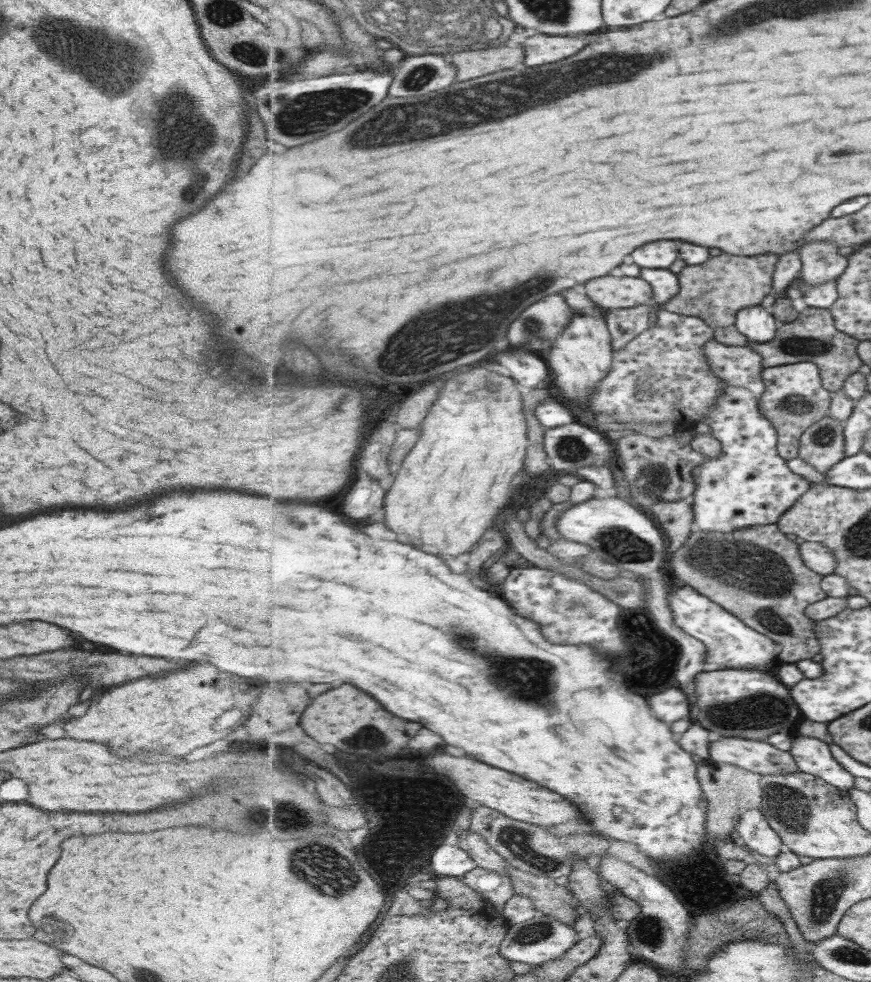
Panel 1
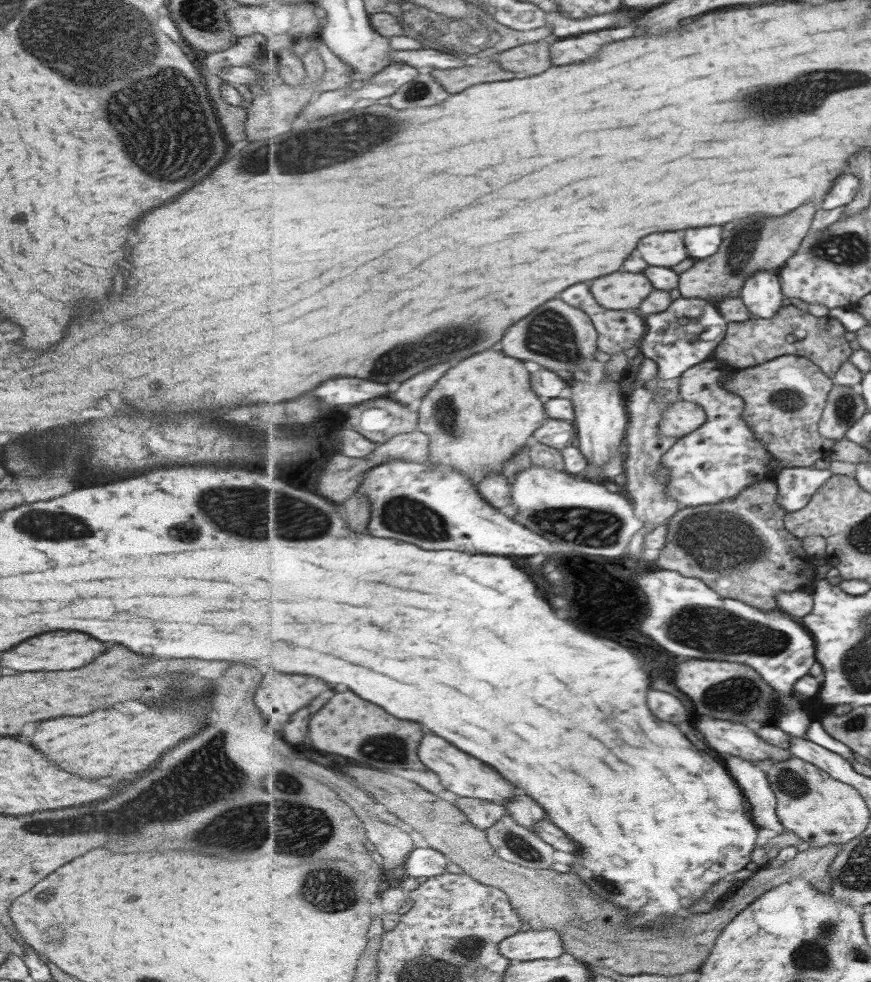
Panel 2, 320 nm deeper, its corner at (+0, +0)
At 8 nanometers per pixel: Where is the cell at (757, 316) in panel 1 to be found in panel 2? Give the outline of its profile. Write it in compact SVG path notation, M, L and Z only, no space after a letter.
M778 269L753 273L742 289L742 299L753 318L773 318L783 308L785 298Z

